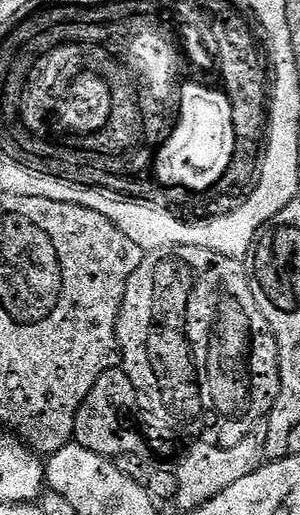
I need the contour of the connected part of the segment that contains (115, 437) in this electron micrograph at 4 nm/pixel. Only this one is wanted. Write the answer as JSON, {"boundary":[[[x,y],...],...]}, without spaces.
{"boundary":[[[113,369],[102,373],[98,381],[94,381],[94,389],[82,401],[74,421],[74,441],[90,453],[98,453],[105,457],[115,457],[122,453],[138,453],[145,450],[144,435],[140,432],[140,423],[136,420],[136,390],[130,385],[130,377],[126,377],[123,369]]]}

